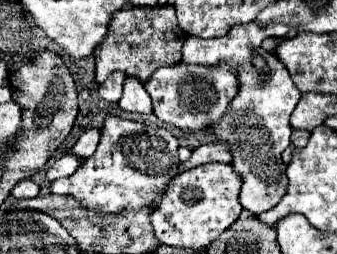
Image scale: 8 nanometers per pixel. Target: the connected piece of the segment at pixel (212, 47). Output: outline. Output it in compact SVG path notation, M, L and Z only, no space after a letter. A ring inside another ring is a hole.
M255 22L233 26L225 36L221 38L195 38L189 36L183 44L183 62L185 64L199 64L199 66L217 66L219 62L225 62L235 70L235 76L239 80L239 92L231 100L227 112L219 122L213 122L209 128L217 142L227 142L231 156L233 156L233 170L241 178L241 194L239 202L245 210L251 214L261 214L275 206L279 198L285 194L287 188L287 176L285 176L285 164L281 160L283 150L291 144L291 126L289 116L293 108L297 106L301 92L293 84L287 68L273 58L273 54L263 52L261 42L273 34L287 34L291 28L285 24L269 24L265 30L261 30ZM253 52L259 52L259 56L267 64L267 72L261 74L253 64Z

